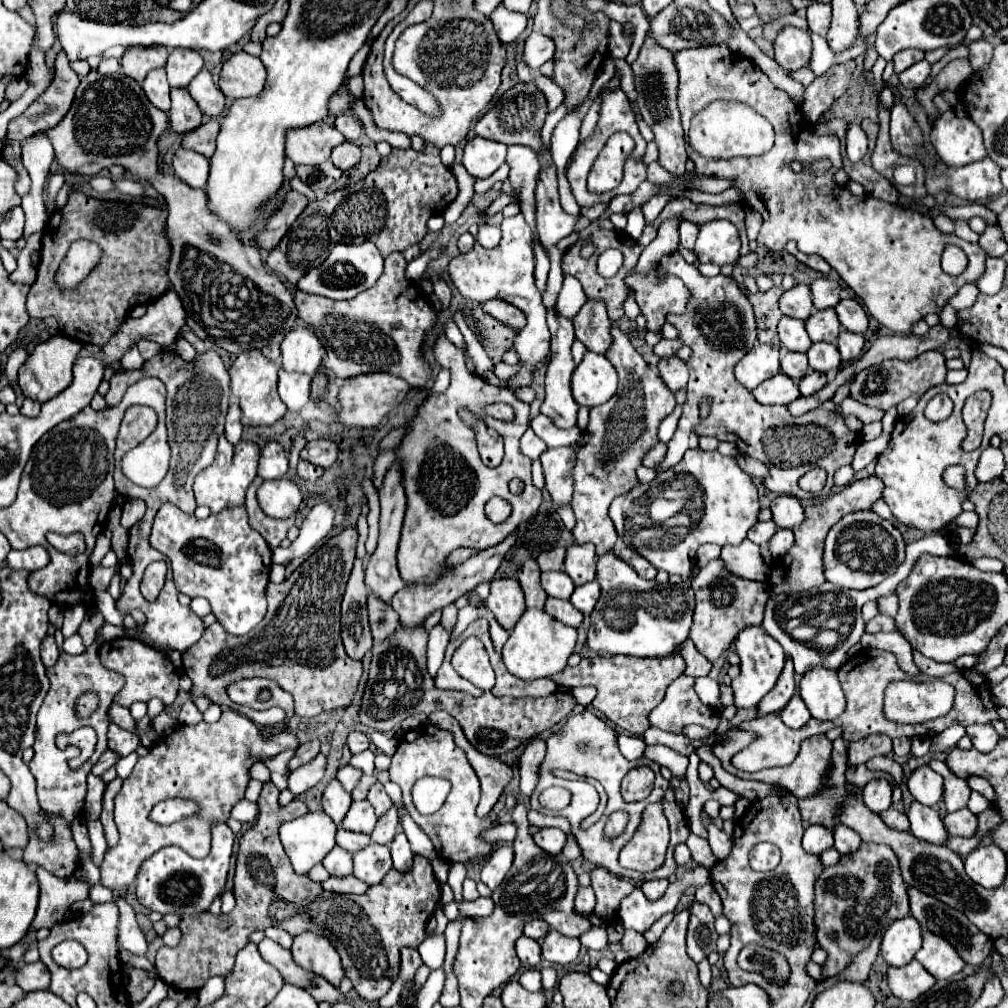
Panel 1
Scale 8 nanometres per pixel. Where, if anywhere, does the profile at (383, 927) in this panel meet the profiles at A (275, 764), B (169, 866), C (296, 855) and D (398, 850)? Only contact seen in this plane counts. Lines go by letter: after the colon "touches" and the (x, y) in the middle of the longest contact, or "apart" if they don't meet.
A: touches (275, 786)
B: touches (195, 915)
C: touches (283, 845)
D: touches (407, 871)

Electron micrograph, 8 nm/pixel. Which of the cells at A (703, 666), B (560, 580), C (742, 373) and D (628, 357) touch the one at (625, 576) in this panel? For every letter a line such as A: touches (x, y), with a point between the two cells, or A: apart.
A: touches (682, 644)
B: apart
C: apart
D: touches (607, 552)

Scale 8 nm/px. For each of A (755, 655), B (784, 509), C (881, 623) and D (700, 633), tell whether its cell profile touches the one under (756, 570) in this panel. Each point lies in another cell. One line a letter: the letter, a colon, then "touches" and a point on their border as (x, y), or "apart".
A: apart
B: apart
C: apart
D: touches (738, 574)

